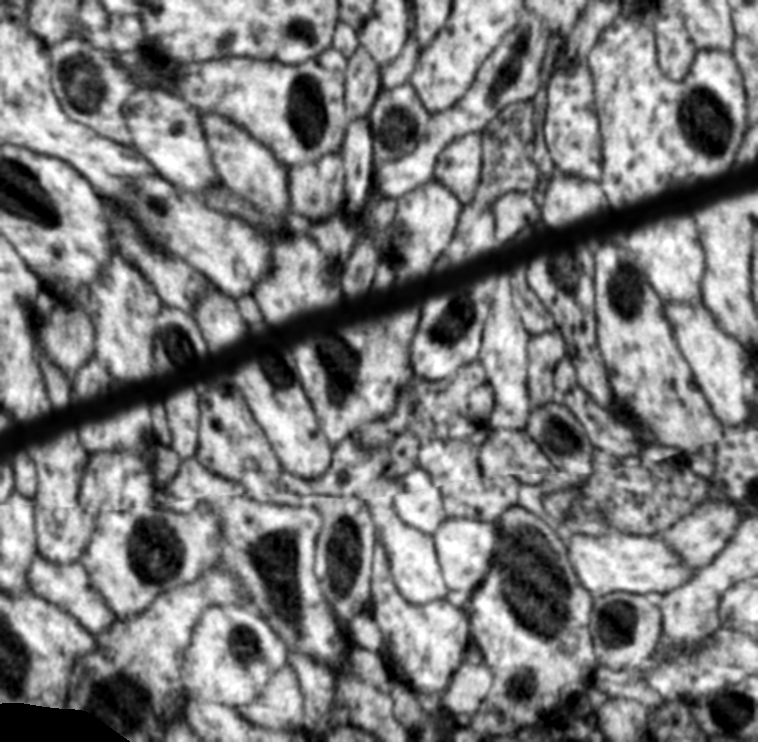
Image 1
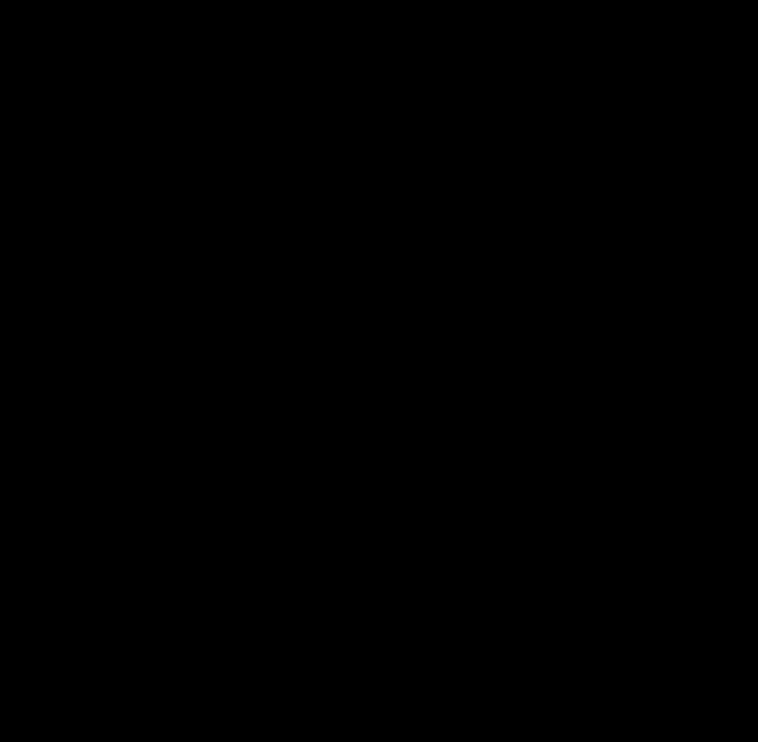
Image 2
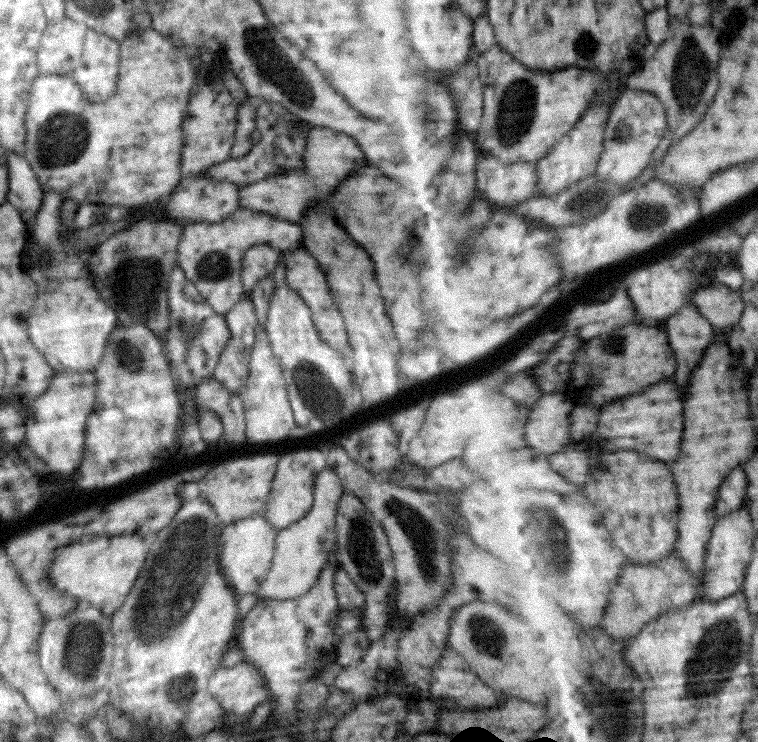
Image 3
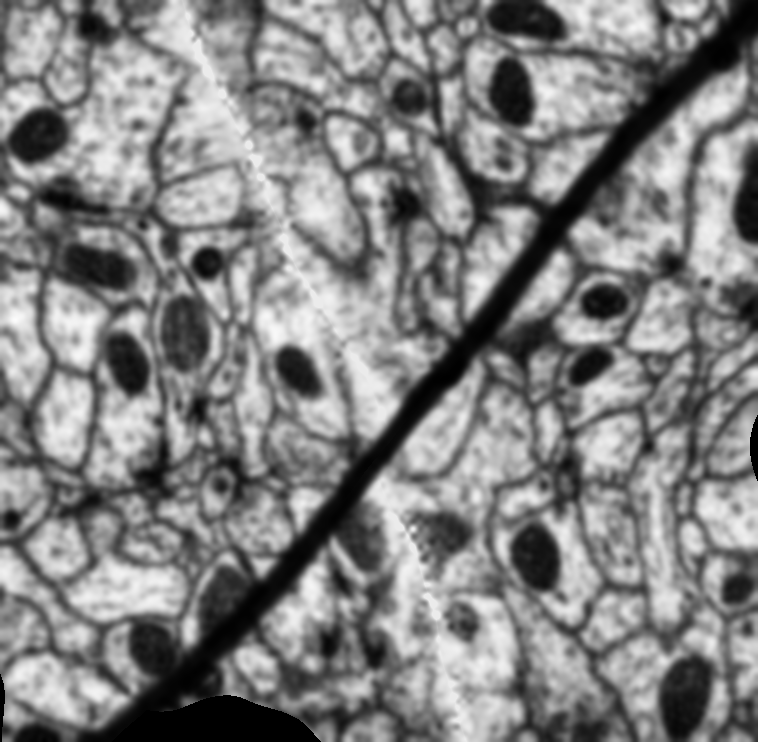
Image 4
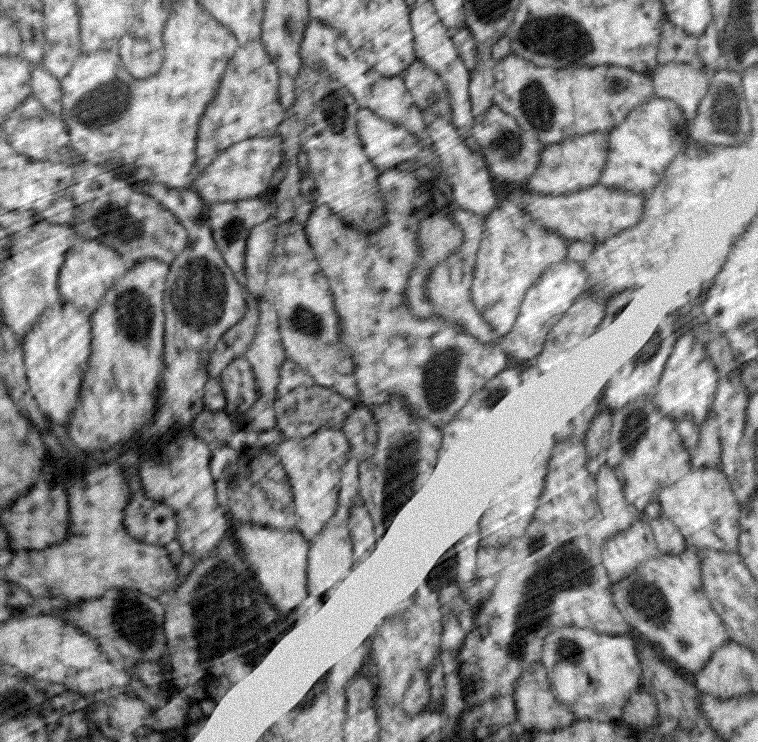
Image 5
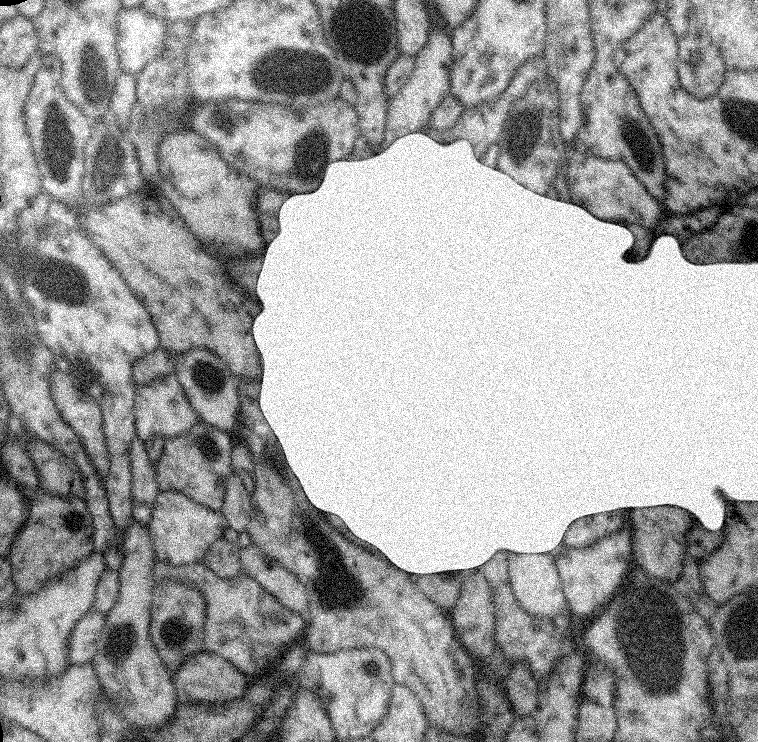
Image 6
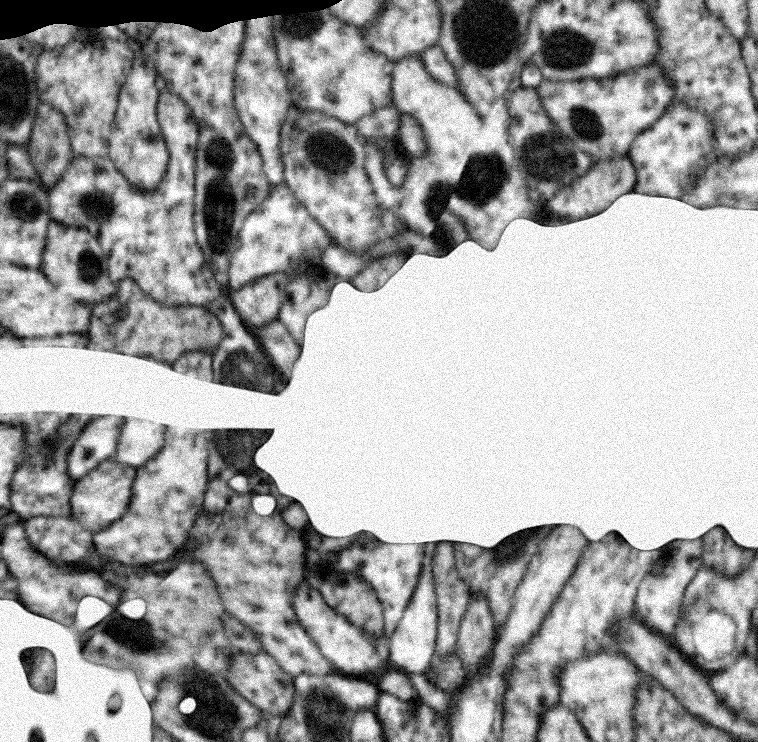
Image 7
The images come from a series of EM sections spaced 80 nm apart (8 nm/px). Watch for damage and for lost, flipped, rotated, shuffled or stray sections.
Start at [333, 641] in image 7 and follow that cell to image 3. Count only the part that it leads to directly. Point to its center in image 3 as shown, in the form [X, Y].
[247, 546]

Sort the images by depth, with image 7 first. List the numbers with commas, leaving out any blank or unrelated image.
7, 6, 5, 4, 1, 3

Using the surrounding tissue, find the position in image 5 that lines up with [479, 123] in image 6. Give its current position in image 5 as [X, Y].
[380, 87]

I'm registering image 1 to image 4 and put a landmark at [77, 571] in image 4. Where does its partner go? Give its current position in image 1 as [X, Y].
[695, 544]

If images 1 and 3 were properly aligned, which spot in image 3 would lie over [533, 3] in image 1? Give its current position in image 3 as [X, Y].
[248, 7]

